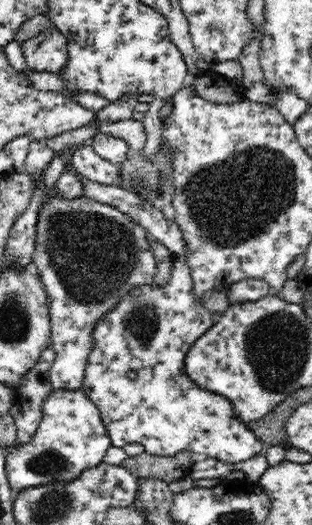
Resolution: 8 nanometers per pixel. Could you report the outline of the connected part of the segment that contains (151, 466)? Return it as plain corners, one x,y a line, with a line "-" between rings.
144,452
135,457
126,458
121,464
136,478
159,479
170,484
190,476
193,452
180,452
174,457
157,457

